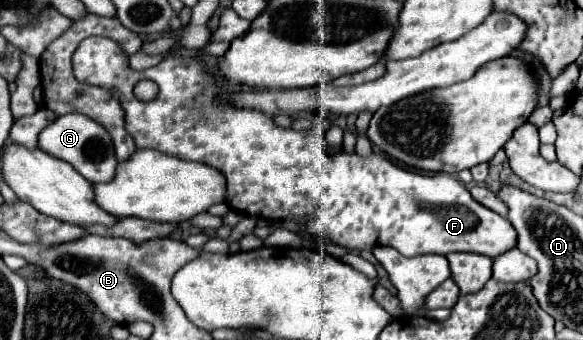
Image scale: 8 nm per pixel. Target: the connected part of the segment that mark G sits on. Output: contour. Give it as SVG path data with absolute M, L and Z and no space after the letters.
M65 114L59 116L53 124L49 124L41 134L39 134L39 148L59 160L69 162L81 176L85 176L89 182L99 184L115 178L115 168L117 168L117 158L113 152L111 136L109 132L97 124L95 120L83 116L83 114Z

